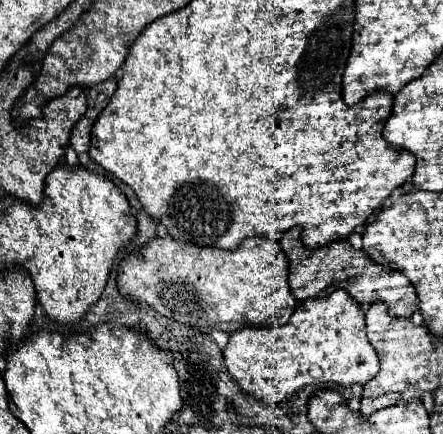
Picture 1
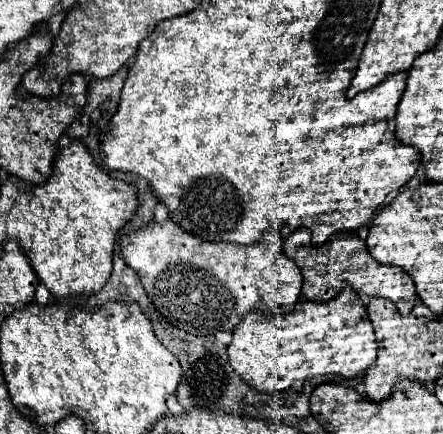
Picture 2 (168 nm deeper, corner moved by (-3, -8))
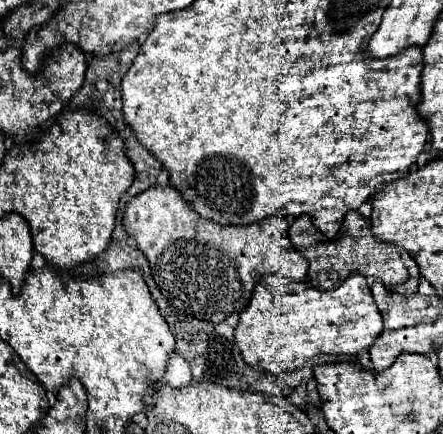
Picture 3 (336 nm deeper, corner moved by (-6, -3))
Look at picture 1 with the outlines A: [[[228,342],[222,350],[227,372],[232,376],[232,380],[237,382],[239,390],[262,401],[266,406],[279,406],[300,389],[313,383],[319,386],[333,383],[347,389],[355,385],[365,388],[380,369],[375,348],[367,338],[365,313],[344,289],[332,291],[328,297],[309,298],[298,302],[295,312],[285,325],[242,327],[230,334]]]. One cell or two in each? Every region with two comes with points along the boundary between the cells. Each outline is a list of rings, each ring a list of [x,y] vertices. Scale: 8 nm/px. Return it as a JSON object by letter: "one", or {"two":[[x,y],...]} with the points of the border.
{"A":"one"}

